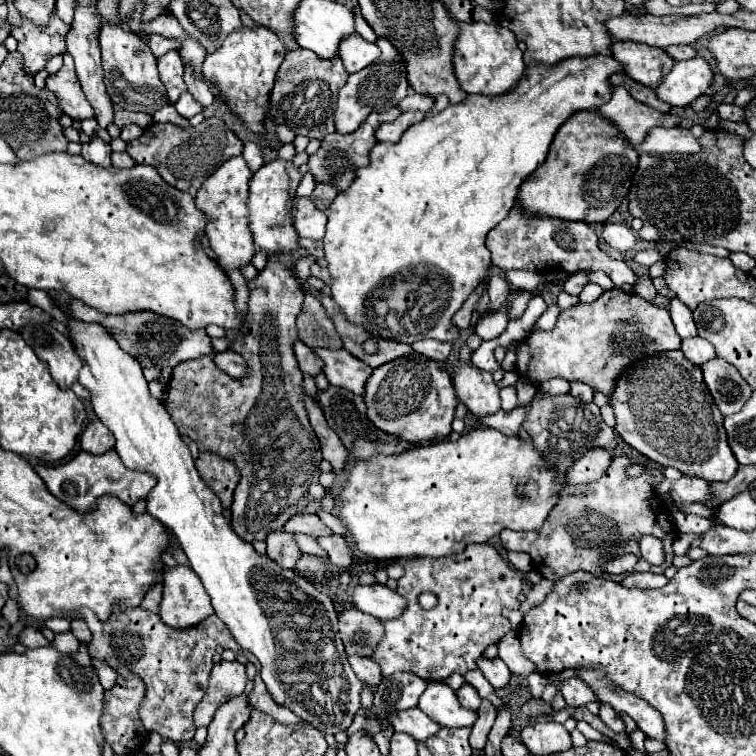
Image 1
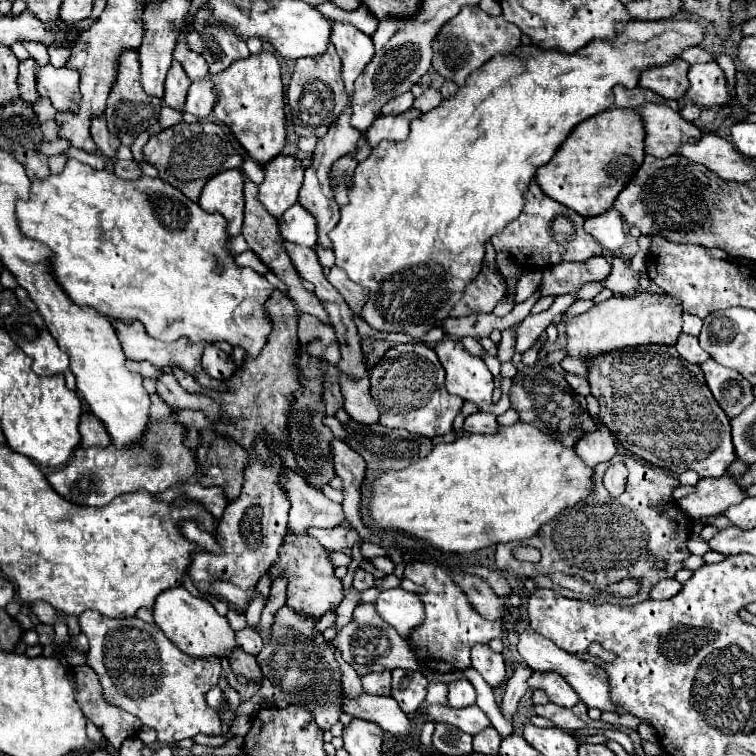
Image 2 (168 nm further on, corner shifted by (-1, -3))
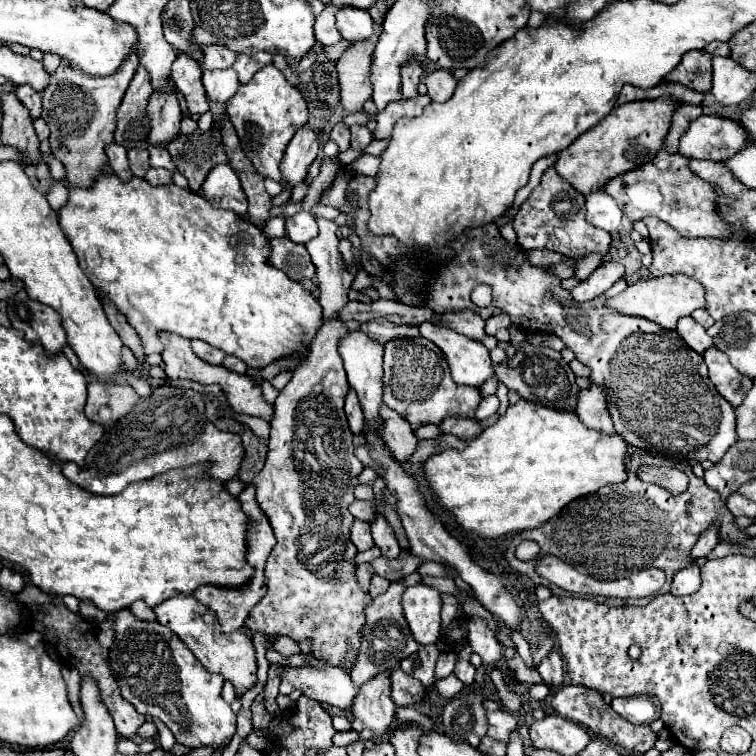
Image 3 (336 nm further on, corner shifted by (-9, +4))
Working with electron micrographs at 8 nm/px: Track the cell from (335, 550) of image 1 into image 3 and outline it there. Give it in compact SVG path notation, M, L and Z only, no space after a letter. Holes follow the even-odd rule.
M373 576L373 580L371 580L371 588L369 588L369 594L371 596L377 596L377 594L383 594L387 588L389 588L389 580L385 580L385 578L381 578L381 576Z

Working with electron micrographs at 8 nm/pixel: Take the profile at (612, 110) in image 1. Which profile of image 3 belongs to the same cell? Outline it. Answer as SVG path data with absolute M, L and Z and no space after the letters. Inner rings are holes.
M701 114L691 122L689 130L679 140L679 154L687 158L707 158L723 162L747 146L747 132L741 124Z

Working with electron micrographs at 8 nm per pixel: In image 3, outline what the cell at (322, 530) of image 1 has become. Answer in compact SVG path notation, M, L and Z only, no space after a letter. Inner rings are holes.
M355 520L351 526L351 540L357 546L359 552L369 550L373 546L373 538L371 538L371 526L367 522Z

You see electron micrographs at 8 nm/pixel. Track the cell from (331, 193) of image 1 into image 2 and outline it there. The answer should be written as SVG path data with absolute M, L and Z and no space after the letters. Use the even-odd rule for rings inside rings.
M341 157L331 167L331 177L335 179L333 195L335 195L335 201L339 205L345 205L347 203L347 181L351 179L355 167L357 167L357 163L351 157Z

